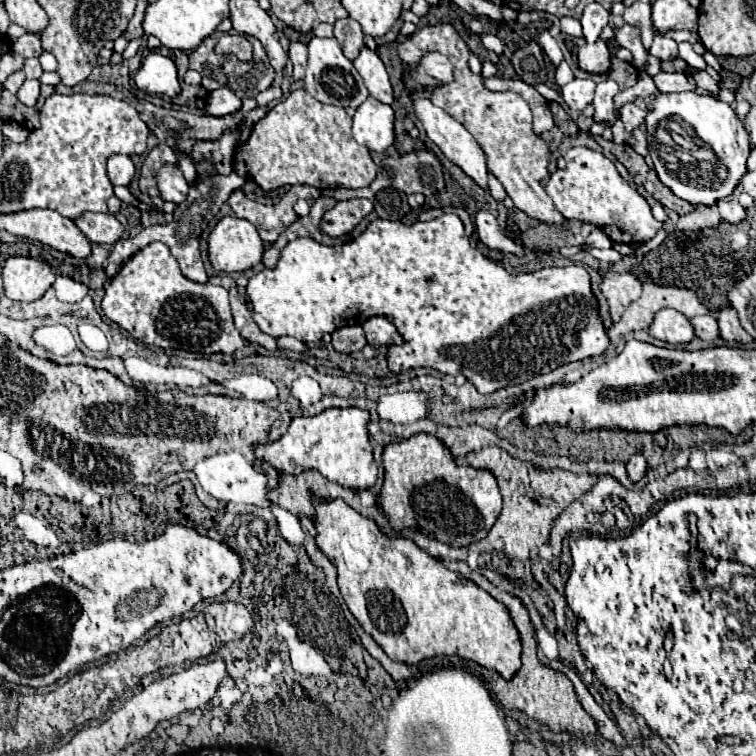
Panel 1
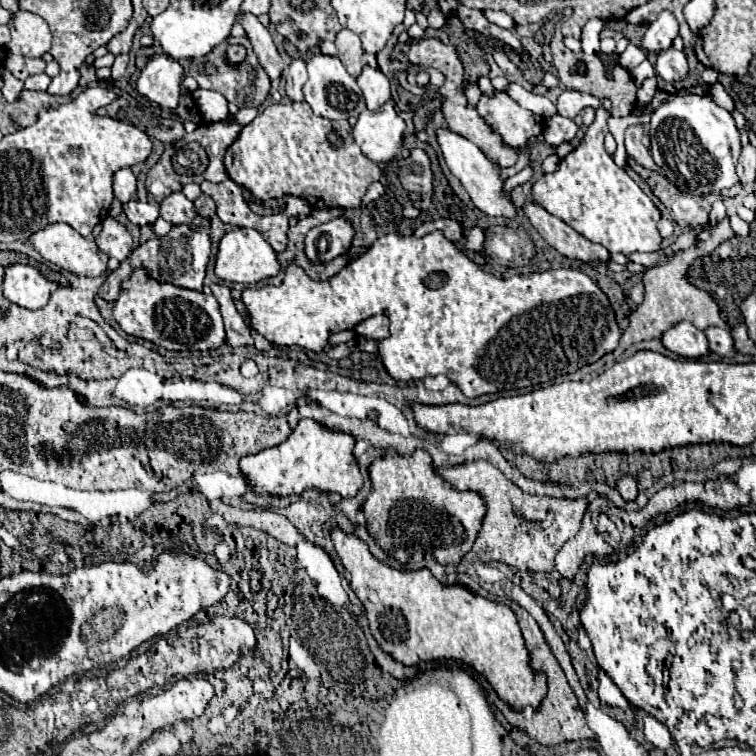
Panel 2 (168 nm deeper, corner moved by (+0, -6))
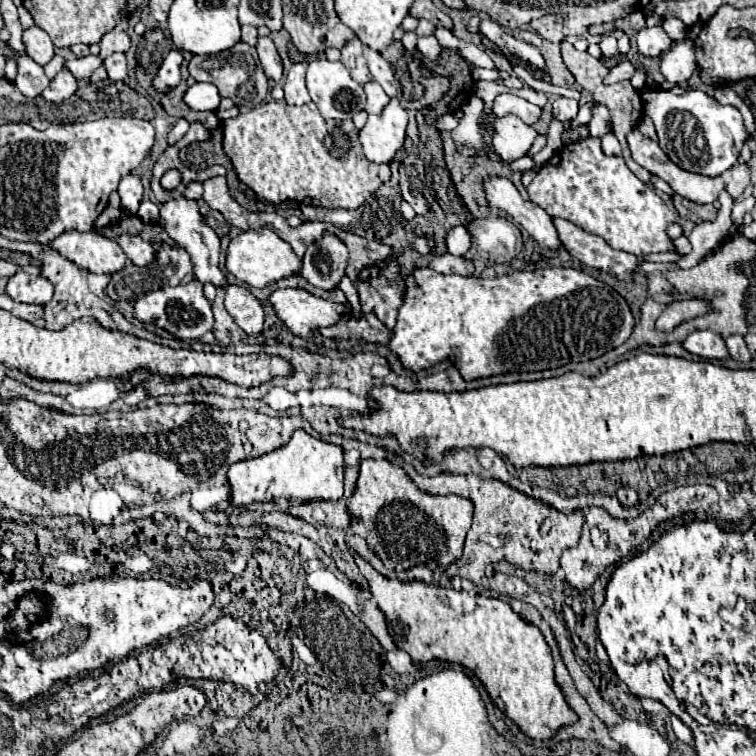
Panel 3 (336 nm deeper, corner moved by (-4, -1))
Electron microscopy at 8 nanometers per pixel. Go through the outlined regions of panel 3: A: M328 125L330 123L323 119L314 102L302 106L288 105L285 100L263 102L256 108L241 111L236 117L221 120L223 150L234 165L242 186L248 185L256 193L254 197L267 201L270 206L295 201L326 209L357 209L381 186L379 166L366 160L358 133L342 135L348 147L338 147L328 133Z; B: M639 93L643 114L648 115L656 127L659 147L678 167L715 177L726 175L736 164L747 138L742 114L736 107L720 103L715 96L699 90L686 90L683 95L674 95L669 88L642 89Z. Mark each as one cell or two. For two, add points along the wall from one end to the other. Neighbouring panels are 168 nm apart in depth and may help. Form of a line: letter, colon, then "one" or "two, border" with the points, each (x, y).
A: one
B: one

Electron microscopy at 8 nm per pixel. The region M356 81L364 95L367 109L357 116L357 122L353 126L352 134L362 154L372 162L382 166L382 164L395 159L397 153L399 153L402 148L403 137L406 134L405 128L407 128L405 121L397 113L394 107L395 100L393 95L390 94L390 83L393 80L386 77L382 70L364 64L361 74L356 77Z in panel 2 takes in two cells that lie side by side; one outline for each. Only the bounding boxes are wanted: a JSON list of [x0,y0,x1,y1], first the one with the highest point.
[[356,64,393,110],[352,98,406,166]]

